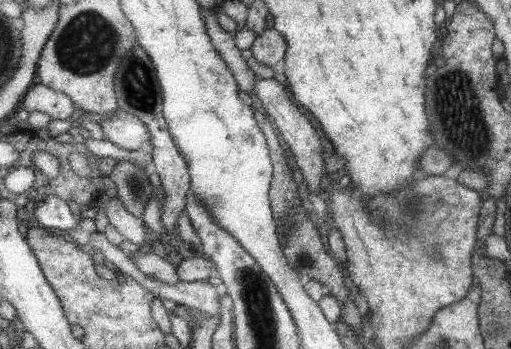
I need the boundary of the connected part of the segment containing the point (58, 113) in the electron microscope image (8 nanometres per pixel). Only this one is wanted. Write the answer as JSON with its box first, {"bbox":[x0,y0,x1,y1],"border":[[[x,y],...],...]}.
{"bbox":[21,83,74,120],"border":[[[41,83],[24,92],[21,106],[27,112],[43,112],[51,120],[70,119],[74,107],[66,94],[51,90]]]}

